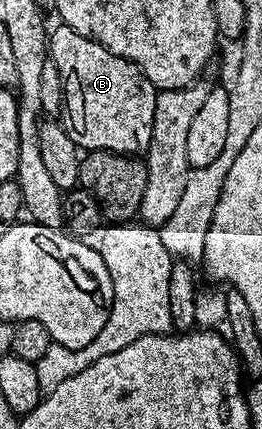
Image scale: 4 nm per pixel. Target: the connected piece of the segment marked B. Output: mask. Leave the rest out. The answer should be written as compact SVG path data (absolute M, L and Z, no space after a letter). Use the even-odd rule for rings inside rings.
M59 24L49 34L49 57L57 64L63 81L65 122L80 151L108 150L124 156L139 156L153 136L154 84L133 62L109 52L101 44Z

